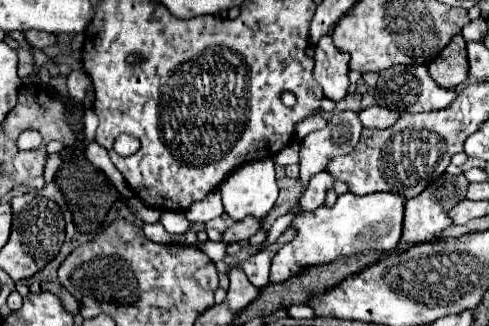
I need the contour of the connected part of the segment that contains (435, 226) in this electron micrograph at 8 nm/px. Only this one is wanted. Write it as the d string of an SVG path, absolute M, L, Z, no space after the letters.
M444 174L442 178L434 180L430 184L430 188L426 188L426 192L422 192L420 196L412 198L406 202L404 206L404 226L402 226L402 238L400 238L400 246L414 246L414 244L424 244L424 242L434 242L438 238L440 232L444 232L450 226L448 220L448 208L442 204L458 204L460 200L466 198L466 184L468 180L462 176L450 176Z

